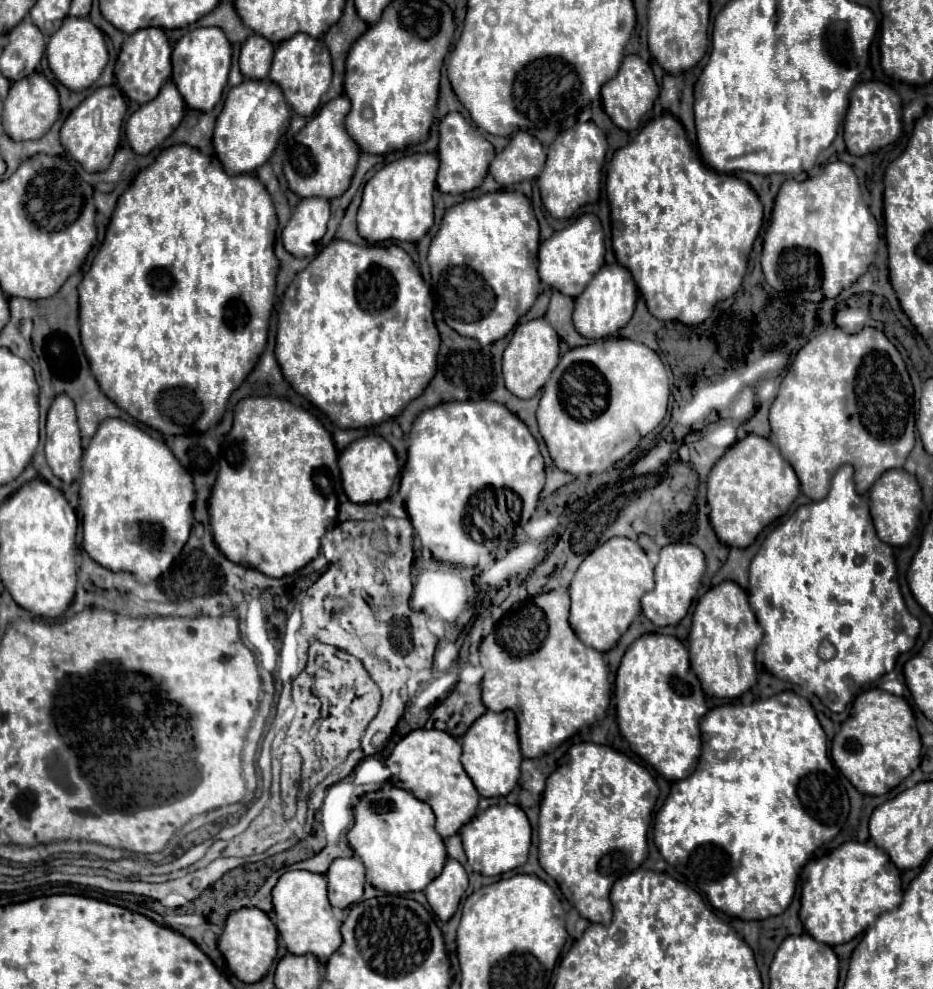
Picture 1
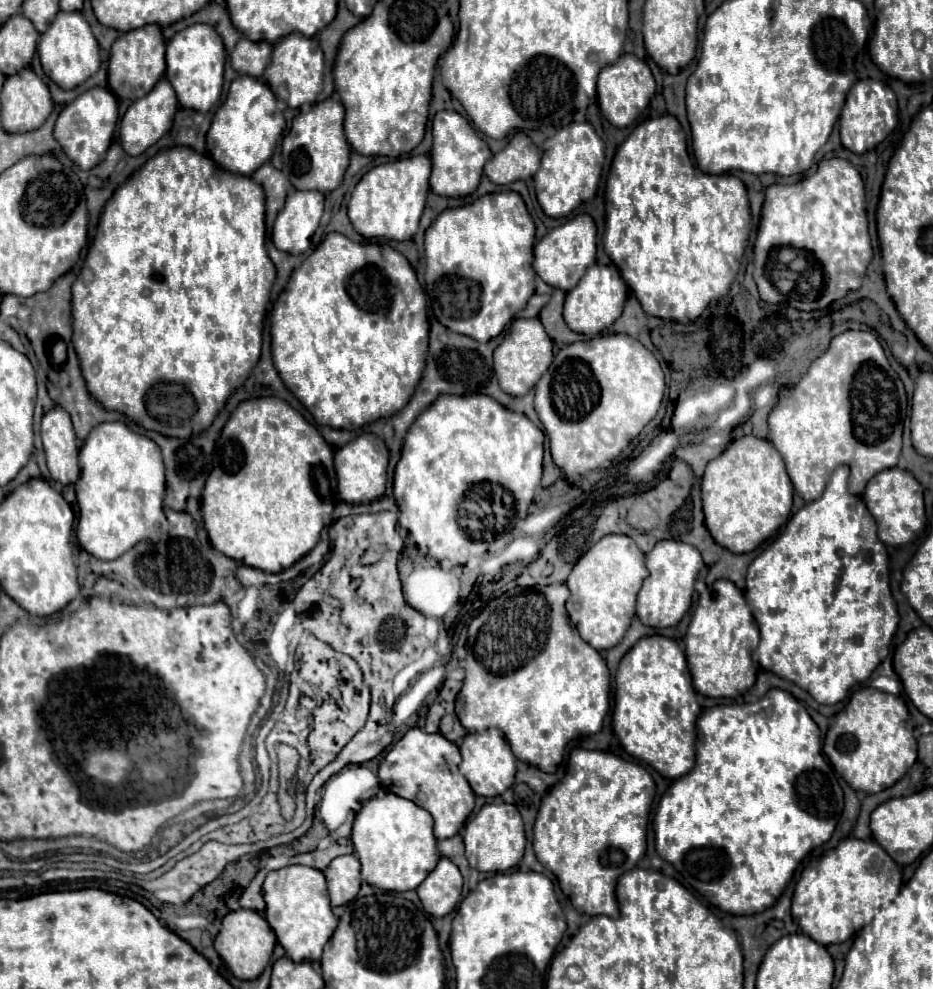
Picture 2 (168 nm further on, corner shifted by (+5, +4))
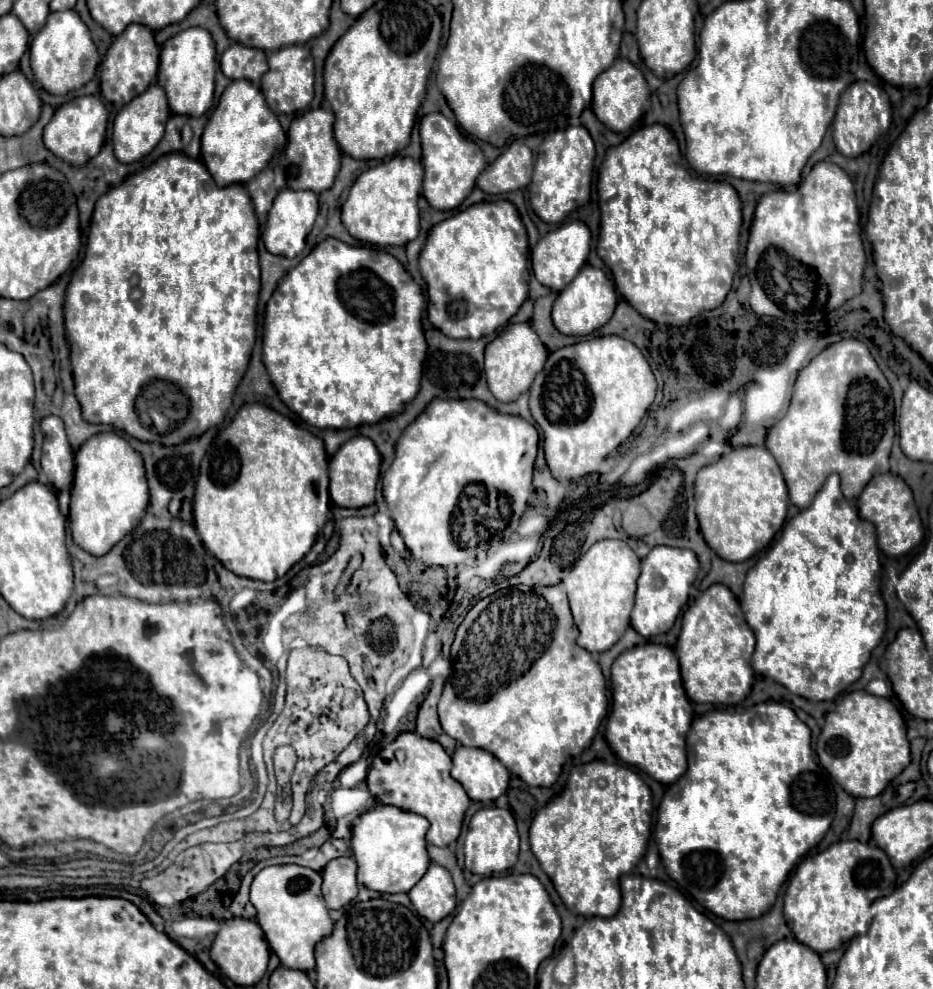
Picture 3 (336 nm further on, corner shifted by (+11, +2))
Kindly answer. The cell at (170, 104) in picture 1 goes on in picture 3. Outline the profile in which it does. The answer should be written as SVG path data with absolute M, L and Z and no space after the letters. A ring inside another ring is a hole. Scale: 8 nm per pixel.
M151 84L141 96L135 96L113 120L113 148L115 148L117 160L123 164L131 164L147 156L161 140L169 114L171 114L169 104L159 84Z

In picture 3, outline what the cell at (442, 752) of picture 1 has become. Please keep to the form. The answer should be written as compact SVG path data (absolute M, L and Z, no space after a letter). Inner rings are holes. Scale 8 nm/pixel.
M415 732L399 734L391 744L379 750L373 758L367 772L367 788L371 794L389 806L397 806L405 812L415 812L425 816L431 826L427 830L427 842L435 846L449 846L461 834L461 824L465 810L471 804L467 792L451 778L451 758L435 740L425 740ZM397 752L403 754L403 760L397 758Z

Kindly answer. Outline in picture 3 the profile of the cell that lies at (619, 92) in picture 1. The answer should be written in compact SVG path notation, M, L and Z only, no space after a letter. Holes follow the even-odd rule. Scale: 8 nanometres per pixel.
M617 58L615 64L605 70L593 84L591 108L599 122L603 122L613 132L627 132L643 114L645 104L649 102L649 86L639 68L635 68L629 60Z

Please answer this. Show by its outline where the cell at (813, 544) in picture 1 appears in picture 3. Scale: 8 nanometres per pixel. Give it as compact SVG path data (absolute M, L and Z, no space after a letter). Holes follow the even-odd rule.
M837 474L829 476L829 480L821 488L821 492L815 496L813 504L807 510L799 512L795 518L791 518L783 526L781 536L777 538L777 542L773 542L773 546L767 550L767 554L747 572L747 578L745 578L743 584L743 593L740 597L740 607L743 614L745 614L747 624L753 628L755 638L757 638L755 654L753 654L751 659L751 666L755 674L773 678L775 682L783 684L789 692L793 692L797 696L803 696L807 700L833 700L847 686L851 686L855 680L859 680L859 676L863 672L863 666L867 664L867 660L871 656L871 650L881 642L885 626L887 626L887 620L885 620L885 602L883 602L881 592L879 592L879 570L881 570L881 564L879 564L879 554L877 552L879 552L879 548L877 548L875 526L871 522L859 518L857 508L853 508L845 500L845 496L843 496L843 492L839 488L839 476Z

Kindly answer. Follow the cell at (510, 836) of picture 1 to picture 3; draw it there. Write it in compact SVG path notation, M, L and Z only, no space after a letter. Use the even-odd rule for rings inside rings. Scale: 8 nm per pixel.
M481 808L479 812L475 812L465 836L465 868L481 876L501 874L507 872L517 862L517 854L519 854L519 834L513 814L501 808Z

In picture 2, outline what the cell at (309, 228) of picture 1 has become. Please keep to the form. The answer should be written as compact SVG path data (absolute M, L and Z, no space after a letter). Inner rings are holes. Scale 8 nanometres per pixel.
M293 192L273 226L273 244L289 254L303 254L323 216L321 192Z

